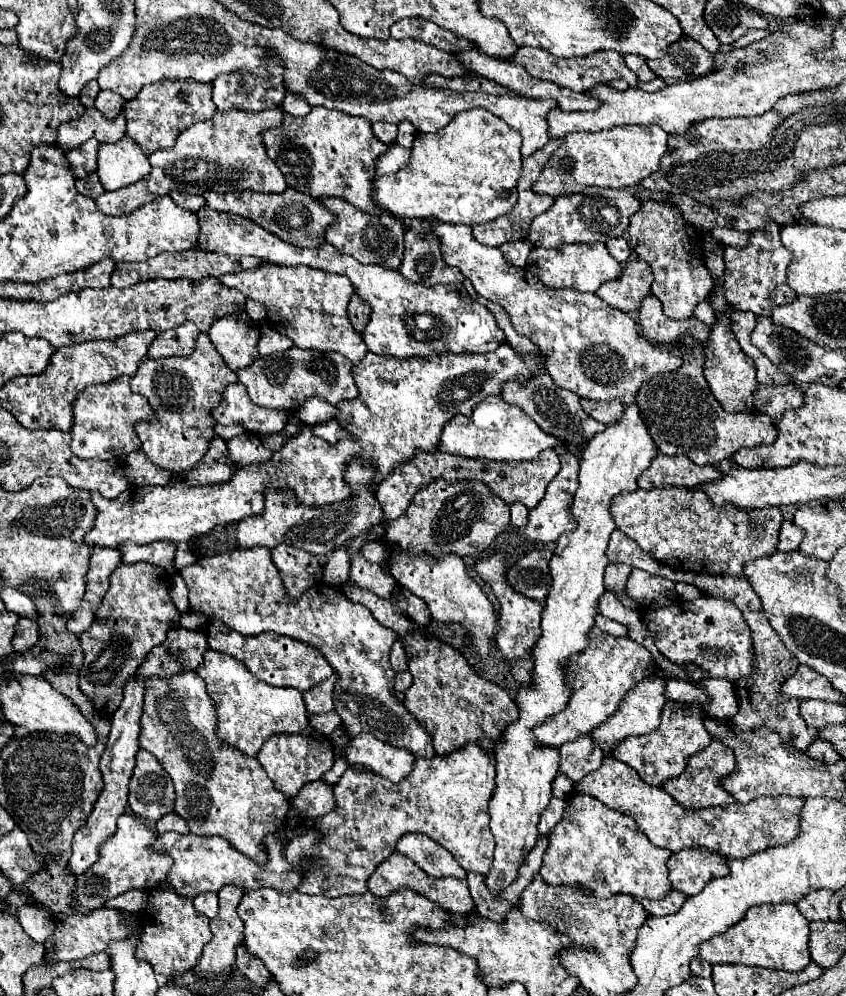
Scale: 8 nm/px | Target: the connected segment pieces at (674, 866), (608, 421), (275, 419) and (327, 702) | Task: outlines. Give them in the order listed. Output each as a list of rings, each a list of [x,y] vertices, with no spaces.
[[[684,849],[674,853],[668,861],[668,869],[672,887],[686,895],[700,893],[710,879],[728,873],[724,857],[708,849]]]
[[[580,401],[582,409],[596,421],[604,425],[614,425],[624,415],[622,401]]]
[[[232,383],[214,409],[212,417],[220,425],[242,425],[250,433],[280,433],[290,419],[290,413],[276,409],[264,409],[248,397],[248,391],[240,383]]]
[[[336,675],[324,679],[324,683],[320,683],[316,689],[308,689],[308,693],[304,693],[304,701],[306,701],[306,711],[312,713],[328,713],[334,709],[332,705],[332,689],[336,685]]]

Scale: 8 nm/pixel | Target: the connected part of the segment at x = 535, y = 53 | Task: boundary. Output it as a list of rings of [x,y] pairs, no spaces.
[[[518,47],[518,53],[508,57],[510,61],[516,61],[518,65],[524,65],[528,73],[536,79],[546,79],[554,81],[556,85],[568,87],[572,91],[588,91],[596,83],[606,83],[612,79],[624,79],[628,81],[630,87],[638,85],[638,79],[634,73],[624,65],[624,57],[614,51],[600,51],[600,53],[590,53],[588,57],[574,57],[574,59],[564,59],[564,57],[554,57],[552,53],[544,49],[534,49],[534,47]]]

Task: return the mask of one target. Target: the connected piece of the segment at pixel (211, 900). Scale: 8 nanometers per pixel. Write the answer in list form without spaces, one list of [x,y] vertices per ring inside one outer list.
[[[200,893],[194,899],[194,905],[196,905],[196,911],[204,913],[208,919],[214,919],[218,913],[218,895],[216,893]]]

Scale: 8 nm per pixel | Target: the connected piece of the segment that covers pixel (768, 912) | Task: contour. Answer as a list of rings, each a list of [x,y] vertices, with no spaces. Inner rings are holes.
[[[792,903],[782,905],[760,905],[748,909],[746,917],[724,933],[710,937],[700,945],[700,957],[710,965],[718,963],[744,963],[752,967],[800,971],[810,963],[808,953],[808,919]]]

